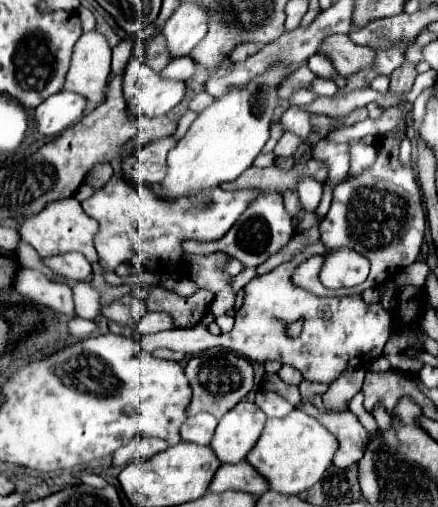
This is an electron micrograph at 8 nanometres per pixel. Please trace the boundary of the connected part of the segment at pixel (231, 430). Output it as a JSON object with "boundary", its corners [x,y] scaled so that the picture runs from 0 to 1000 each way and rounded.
{"boundary":[[[550,791],[500,830],[477,882],[505,913],[546,913],[591,870],[605,826],[582,795]]]}

